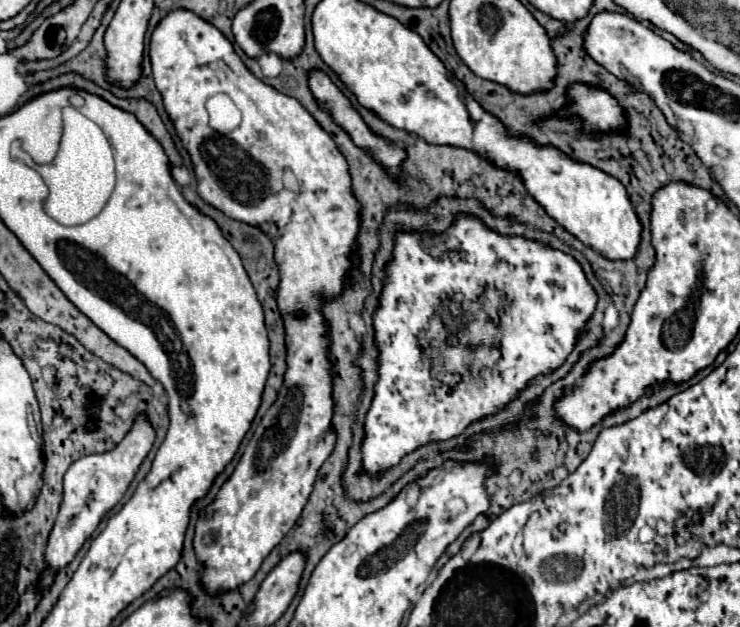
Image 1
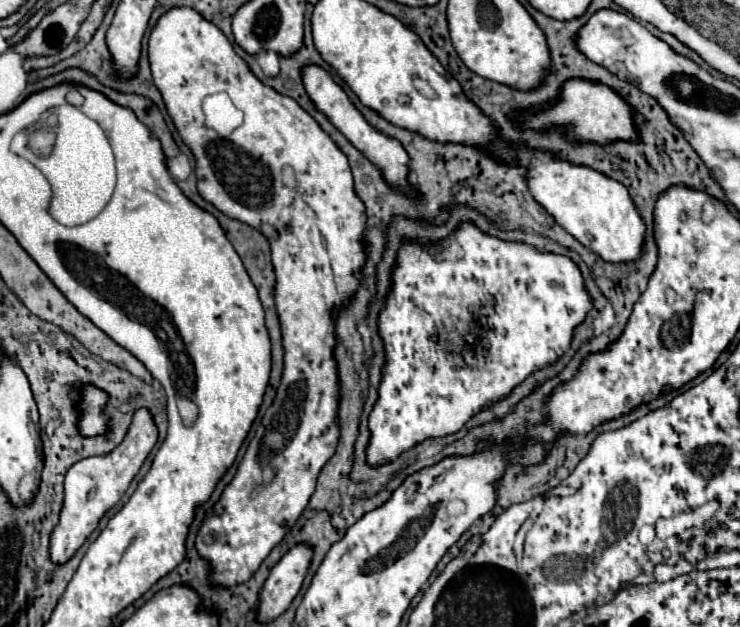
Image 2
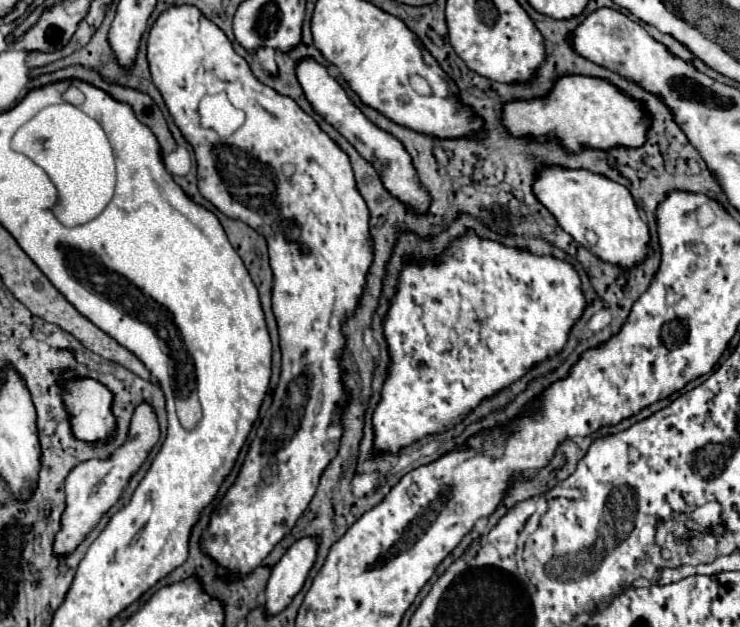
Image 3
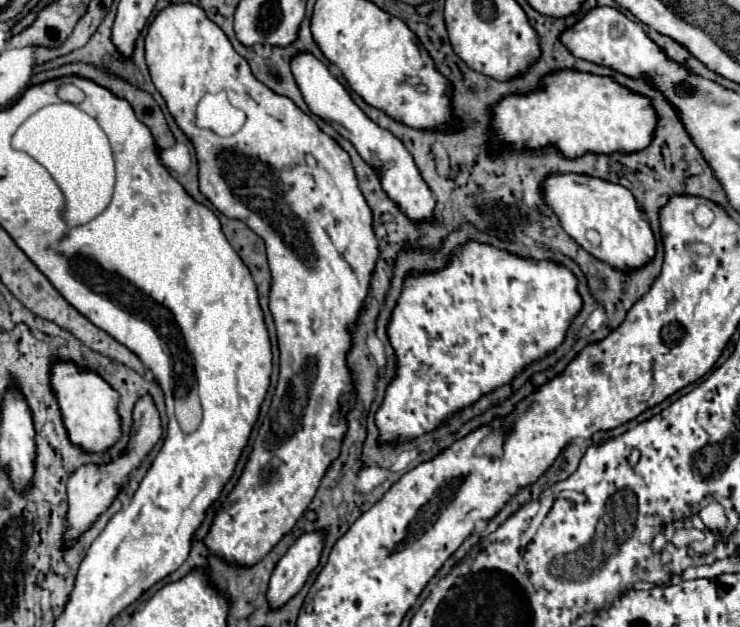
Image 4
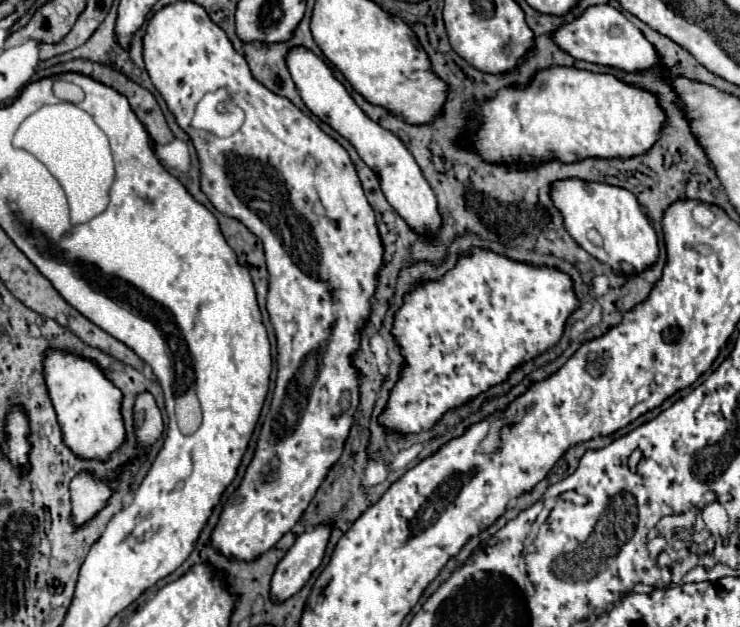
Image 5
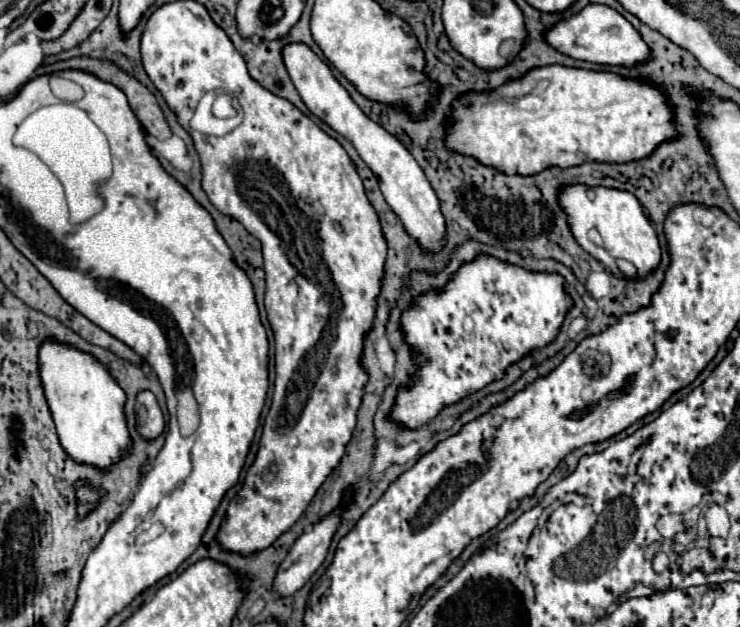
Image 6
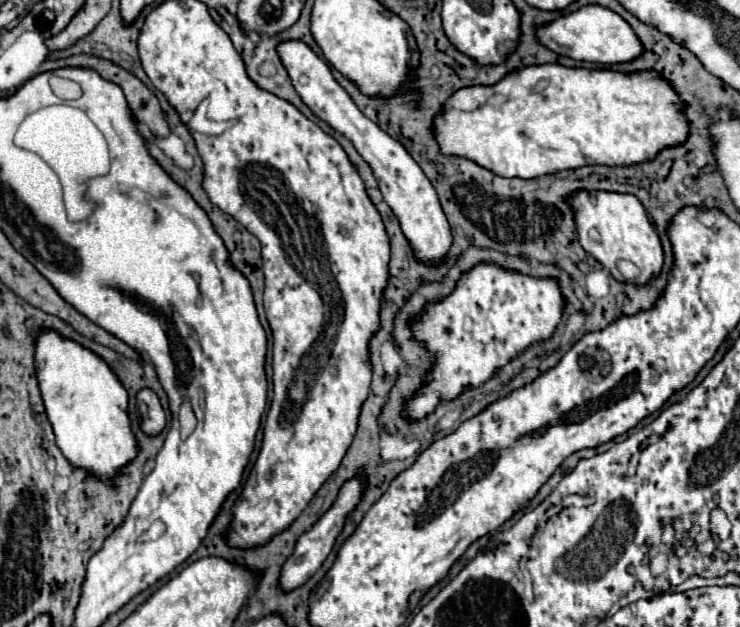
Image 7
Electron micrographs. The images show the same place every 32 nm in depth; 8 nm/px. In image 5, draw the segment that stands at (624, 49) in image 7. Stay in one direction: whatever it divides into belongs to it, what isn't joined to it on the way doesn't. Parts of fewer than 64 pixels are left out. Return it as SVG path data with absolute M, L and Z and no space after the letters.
M588 6L578 18L556 28L552 32L552 42L576 60L614 66L626 72L644 70L656 64L656 50L652 44L648 44L644 34L612 6Z

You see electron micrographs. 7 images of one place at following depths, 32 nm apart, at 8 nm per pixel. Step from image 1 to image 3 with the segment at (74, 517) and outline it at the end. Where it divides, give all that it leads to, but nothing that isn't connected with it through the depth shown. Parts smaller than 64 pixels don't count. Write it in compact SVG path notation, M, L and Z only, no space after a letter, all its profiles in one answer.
M142 402L134 410L128 440L122 448L116 450L116 454L112 454L108 460L82 462L68 474L66 510L62 516L62 528L56 534L56 544L54 544L56 552L60 552L64 556L64 554L72 552L80 544L80 540L84 540L84 536L98 524L102 514L108 512L108 508L122 496L124 488L130 482L130 476L142 466L142 462L146 460L148 452L158 442L158 438L160 438L158 416L154 414L154 408L150 406L150 402Z

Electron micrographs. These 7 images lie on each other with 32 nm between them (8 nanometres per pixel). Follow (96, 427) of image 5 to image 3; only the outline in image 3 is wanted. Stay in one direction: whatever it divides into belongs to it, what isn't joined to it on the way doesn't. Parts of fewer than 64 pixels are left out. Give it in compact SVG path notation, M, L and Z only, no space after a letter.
M70 376L60 378L58 386L62 390L62 402L68 414L68 424L72 436L86 444L108 444L116 436L116 416L112 412L114 392L108 390L102 382L90 376Z

